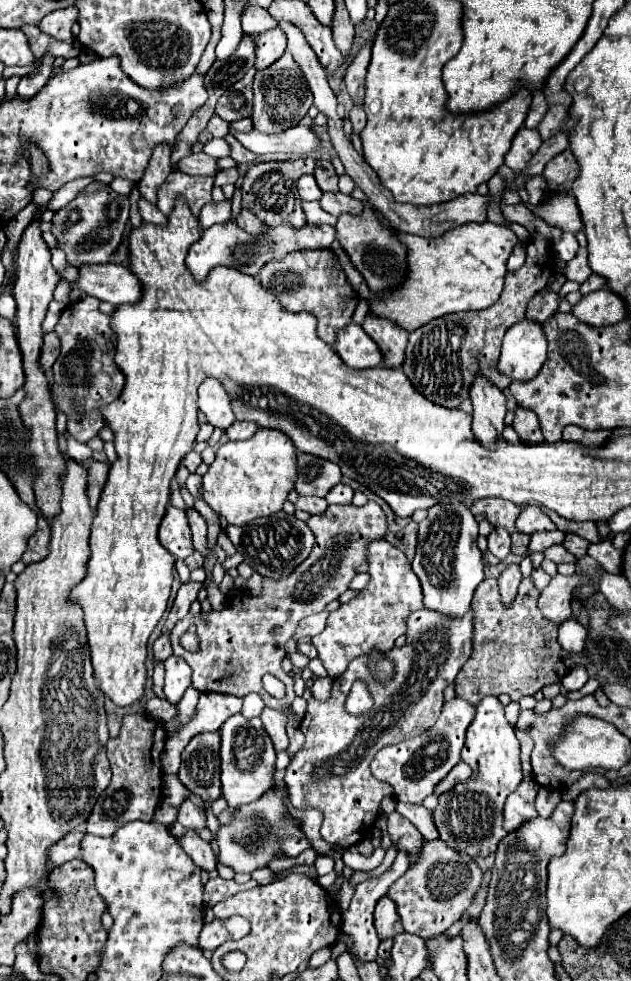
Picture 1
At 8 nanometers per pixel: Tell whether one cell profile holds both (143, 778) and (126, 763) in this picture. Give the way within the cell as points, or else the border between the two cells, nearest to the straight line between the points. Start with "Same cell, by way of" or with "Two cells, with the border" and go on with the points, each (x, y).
Same cell, by way of (135, 774)

